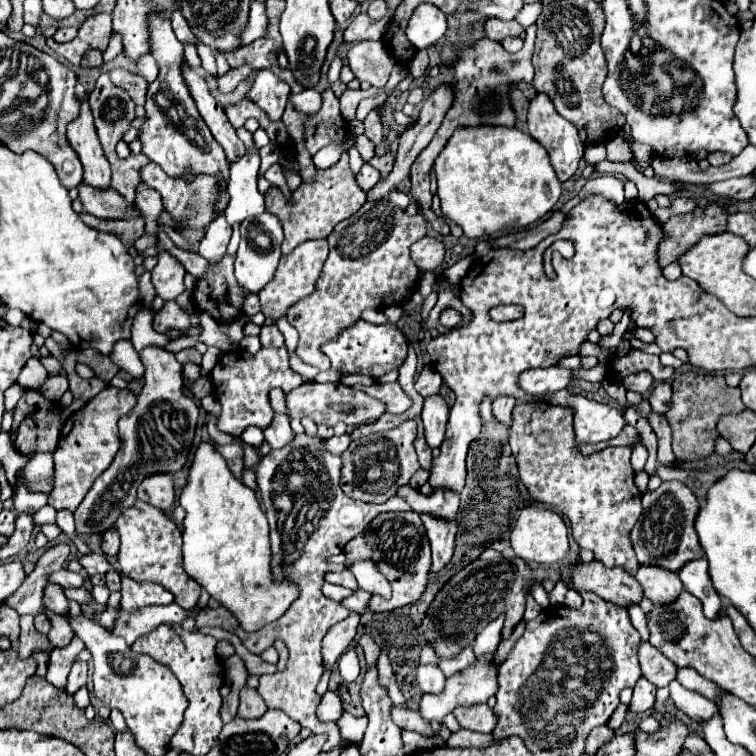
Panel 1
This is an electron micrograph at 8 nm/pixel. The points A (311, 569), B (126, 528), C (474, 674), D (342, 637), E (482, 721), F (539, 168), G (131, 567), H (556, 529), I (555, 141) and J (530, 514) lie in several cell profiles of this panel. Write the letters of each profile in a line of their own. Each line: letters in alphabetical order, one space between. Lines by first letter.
A
B G
C
D
E
F
H J
I

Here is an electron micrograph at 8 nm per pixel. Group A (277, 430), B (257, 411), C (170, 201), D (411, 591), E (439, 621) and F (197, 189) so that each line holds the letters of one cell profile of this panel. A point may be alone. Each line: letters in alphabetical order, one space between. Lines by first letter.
A
B
C F
D
E

